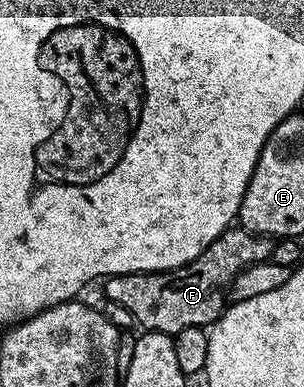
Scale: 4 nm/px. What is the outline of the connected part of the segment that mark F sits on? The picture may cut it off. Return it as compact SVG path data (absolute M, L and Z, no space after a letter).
M228 228L221 236L217 236L217 240L213 240L213 244L209 244L209 248L201 252L201 256L197 256L197 260L176 270L153 270L149 274L112 274L102 283L103 294L113 305L120 306L133 321L140 322L144 331L156 330L174 336L183 328L207 328L223 313L225 291L230 287L231 281L245 268L268 261L272 245L272 239L266 234L250 234L242 228Z

